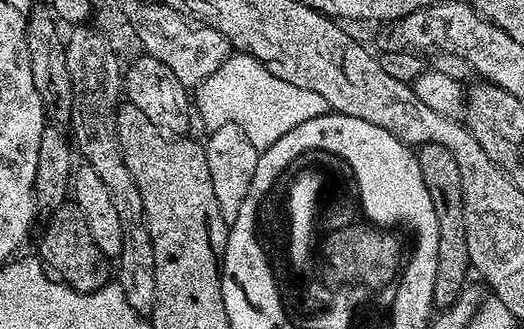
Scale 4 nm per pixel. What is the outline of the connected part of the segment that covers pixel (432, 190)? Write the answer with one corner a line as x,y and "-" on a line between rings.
424,144
417,149
420,174
424,174
424,186
428,186
428,194
432,198
432,206
436,206
436,226
438,227
438,257
436,258
436,286
434,287
434,302
439,309
452,306
460,294
460,290
466,287
468,277
466,272
471,271
468,258
468,234
464,230
464,190
460,178
460,166
456,166
456,158
443,144

